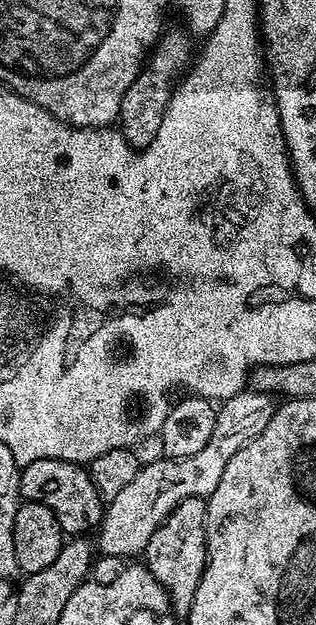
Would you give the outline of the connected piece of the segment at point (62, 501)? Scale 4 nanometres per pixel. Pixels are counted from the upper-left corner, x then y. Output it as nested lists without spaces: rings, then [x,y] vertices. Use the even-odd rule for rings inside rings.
[[[42,459],[26,464],[19,473],[20,496],[29,502],[44,503],[60,522],[64,536],[83,537],[94,532],[103,520],[105,500],[93,485],[86,466],[60,459]],[[91,531],[91,532],[87,532]]]

